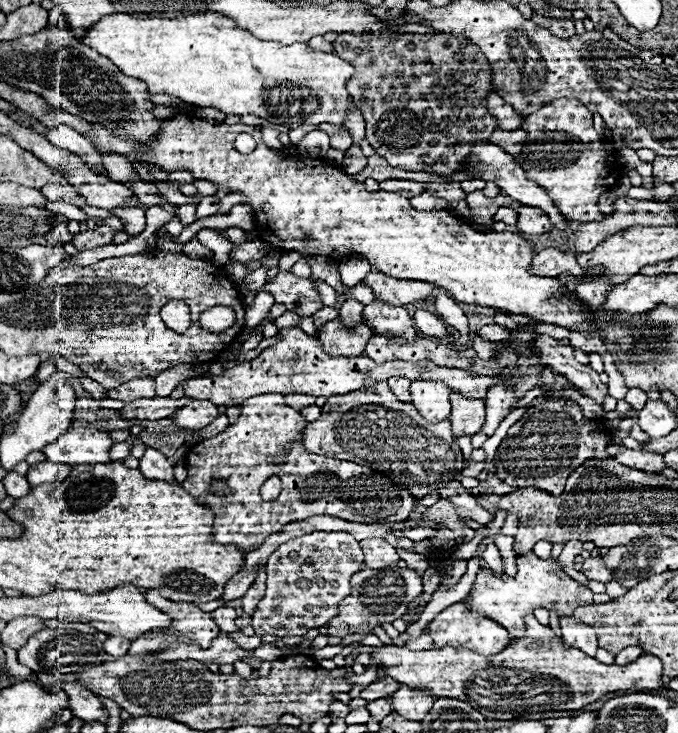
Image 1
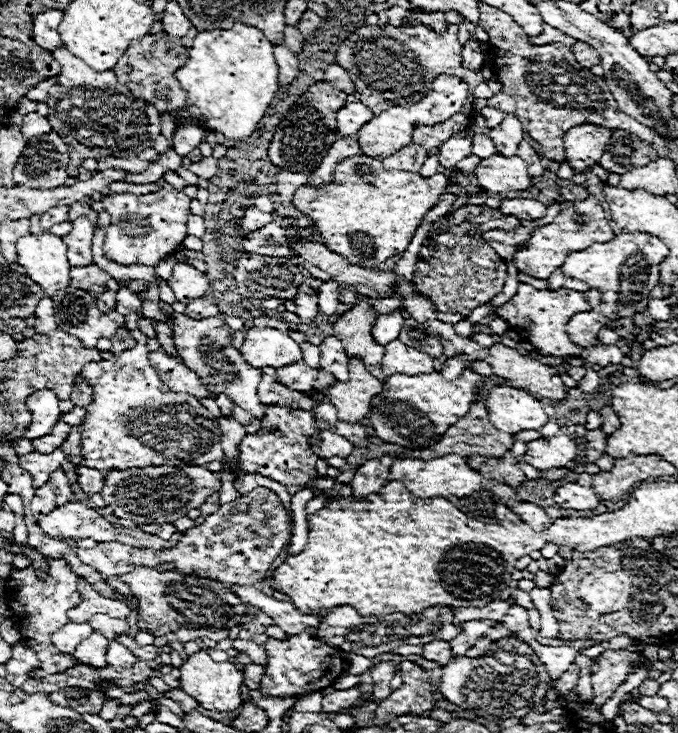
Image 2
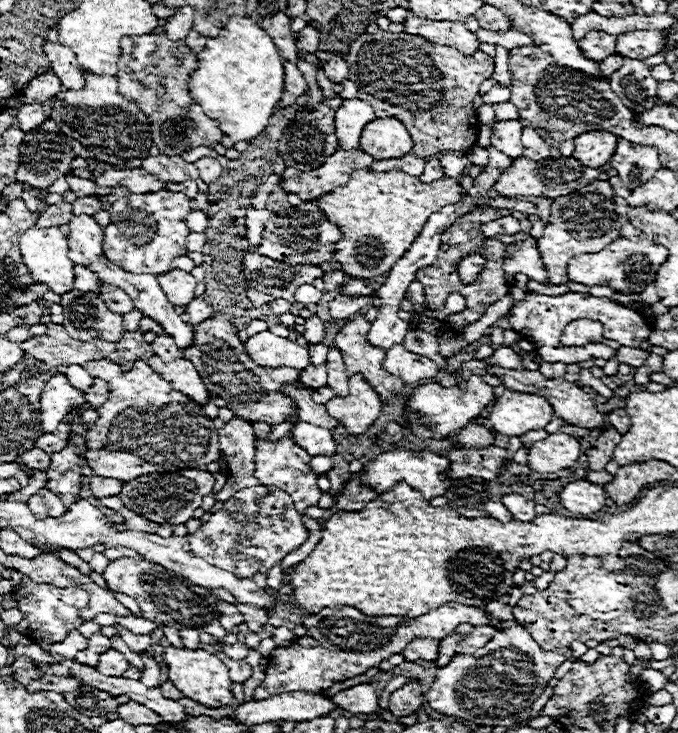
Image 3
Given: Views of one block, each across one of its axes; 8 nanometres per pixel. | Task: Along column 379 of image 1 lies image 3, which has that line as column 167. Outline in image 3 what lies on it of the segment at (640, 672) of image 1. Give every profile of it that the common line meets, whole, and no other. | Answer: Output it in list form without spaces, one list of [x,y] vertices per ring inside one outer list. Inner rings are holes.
[[[168,646],[164,650],[164,660],[168,664],[168,678],[170,682],[186,696],[196,700],[198,704],[206,706],[206,708],[224,708],[234,704],[234,696],[230,690],[230,676],[228,676],[228,666],[216,656],[210,654],[206,650],[188,650],[188,648],[174,648]]]

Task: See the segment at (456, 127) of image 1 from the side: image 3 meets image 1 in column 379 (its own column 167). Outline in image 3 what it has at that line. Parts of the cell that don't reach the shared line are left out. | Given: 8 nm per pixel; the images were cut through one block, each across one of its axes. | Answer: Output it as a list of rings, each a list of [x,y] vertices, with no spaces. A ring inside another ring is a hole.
[[[166,34],[124,36],[120,40],[118,60],[118,92],[140,104],[140,110],[154,126],[152,140],[164,154],[180,154],[196,146],[212,146],[220,142],[222,132],[216,120],[208,118],[188,94],[188,72],[196,70],[196,54],[180,40],[170,40]]]

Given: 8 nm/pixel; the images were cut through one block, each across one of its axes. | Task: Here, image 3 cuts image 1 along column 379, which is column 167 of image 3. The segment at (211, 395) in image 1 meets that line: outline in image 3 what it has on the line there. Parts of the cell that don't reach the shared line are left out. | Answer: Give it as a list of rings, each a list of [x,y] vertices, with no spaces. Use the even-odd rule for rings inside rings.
[[[158,356],[148,358],[148,364],[164,378],[168,380],[168,384],[178,390],[184,392],[184,396],[192,398],[198,404],[206,404],[210,394],[200,378],[200,374],[196,372],[194,364],[184,360],[184,358],[176,358],[172,362],[162,362]]]

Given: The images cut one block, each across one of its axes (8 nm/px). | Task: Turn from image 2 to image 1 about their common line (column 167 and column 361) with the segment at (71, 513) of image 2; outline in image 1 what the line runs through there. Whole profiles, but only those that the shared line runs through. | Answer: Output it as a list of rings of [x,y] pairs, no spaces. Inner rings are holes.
[[[366,538],[360,540],[360,546],[366,554],[366,566],[368,568],[394,568],[398,562],[398,554],[396,550],[384,540],[384,538]]]

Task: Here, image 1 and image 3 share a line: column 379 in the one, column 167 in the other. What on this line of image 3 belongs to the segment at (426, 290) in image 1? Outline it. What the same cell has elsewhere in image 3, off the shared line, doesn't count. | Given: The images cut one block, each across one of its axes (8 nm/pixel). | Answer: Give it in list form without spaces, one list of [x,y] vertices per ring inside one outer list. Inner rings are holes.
[[[178,268],[166,274],[160,274],[158,282],[164,294],[168,296],[168,302],[174,306],[186,306],[194,298],[194,288],[198,284],[198,280],[192,274]]]

